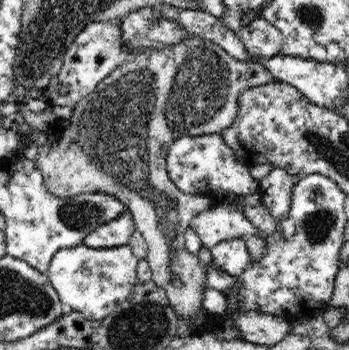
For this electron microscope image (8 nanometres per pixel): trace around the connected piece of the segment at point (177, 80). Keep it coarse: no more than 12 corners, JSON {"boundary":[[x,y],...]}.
{"boundary":[[195,35],[147,49],[57,118],[37,160],[65,198],[123,202],[177,320],[206,265],[211,209],[167,149],[222,134],[271,80]]}

